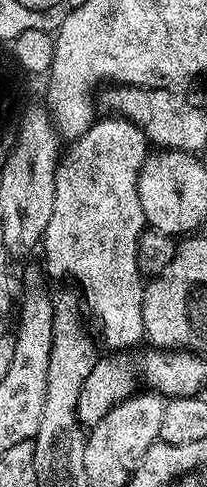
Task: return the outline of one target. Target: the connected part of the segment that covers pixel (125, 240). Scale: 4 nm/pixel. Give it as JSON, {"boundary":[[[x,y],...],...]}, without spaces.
{"boundary":[[[102,116],[84,132],[84,136],[69,143],[70,151],[61,155],[56,176],[56,196],[52,200],[52,220],[48,220],[46,234],[40,243],[46,253],[44,270],[51,279],[71,278],[82,285],[86,306],[98,318],[98,330],[111,346],[111,351],[122,352],[144,338],[142,292],[144,275],[138,267],[138,241],[147,229],[147,220],[141,210],[137,194],[138,177],[148,157],[146,133],[127,118]]]}

